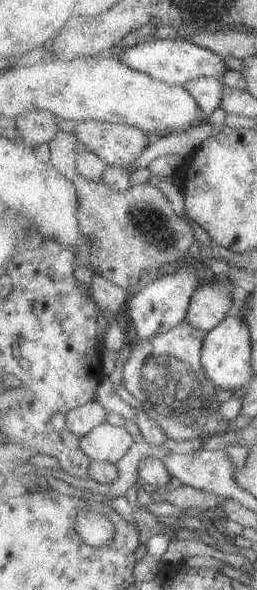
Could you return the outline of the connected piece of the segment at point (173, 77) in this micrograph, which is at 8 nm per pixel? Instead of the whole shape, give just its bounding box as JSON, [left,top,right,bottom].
[120,37,228,86]

